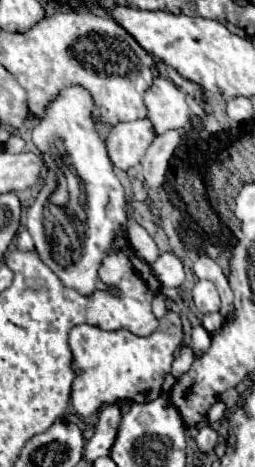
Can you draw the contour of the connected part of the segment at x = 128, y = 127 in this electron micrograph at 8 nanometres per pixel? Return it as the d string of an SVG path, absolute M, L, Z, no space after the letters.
M147 118L115 124L105 138L107 152L113 166L119 170L129 170L131 166L139 164L153 138L155 132Z

